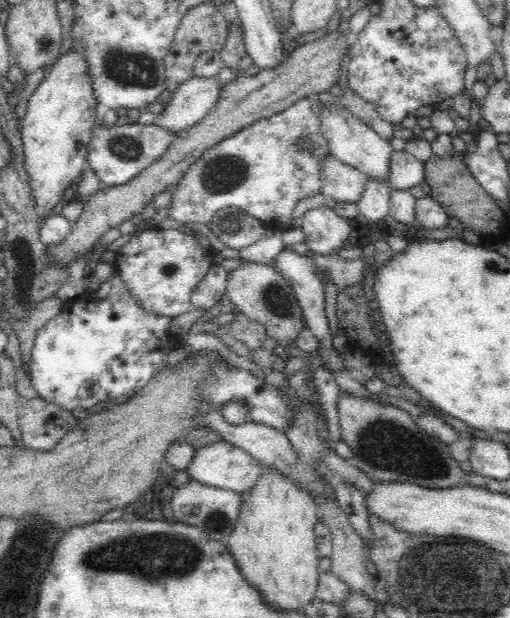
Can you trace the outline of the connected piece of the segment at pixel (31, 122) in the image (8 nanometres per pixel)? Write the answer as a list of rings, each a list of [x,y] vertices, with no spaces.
[[[73,45],[65,53],[56,57],[44,74],[44,79],[40,81],[27,101],[26,113],[20,119],[23,157],[35,201],[35,209],[42,216],[58,211],[65,204],[64,189],[82,175],[82,169],[87,162],[87,151],[93,127],[96,125],[97,104],[93,83],[88,76],[87,59],[83,51],[75,49]]]

